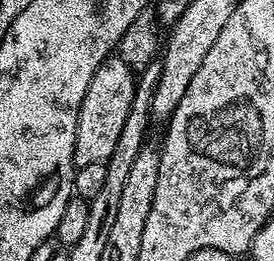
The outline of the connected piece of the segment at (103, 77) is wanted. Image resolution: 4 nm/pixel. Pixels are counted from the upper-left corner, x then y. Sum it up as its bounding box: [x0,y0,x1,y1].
[73,55,136,167]

